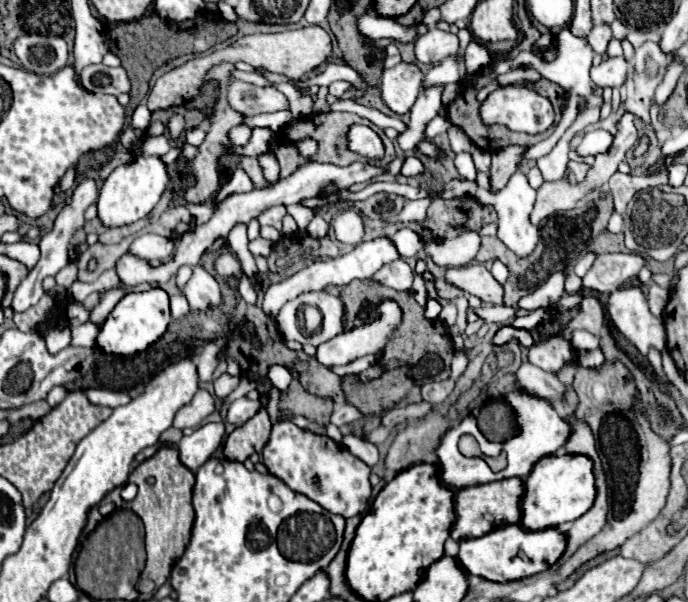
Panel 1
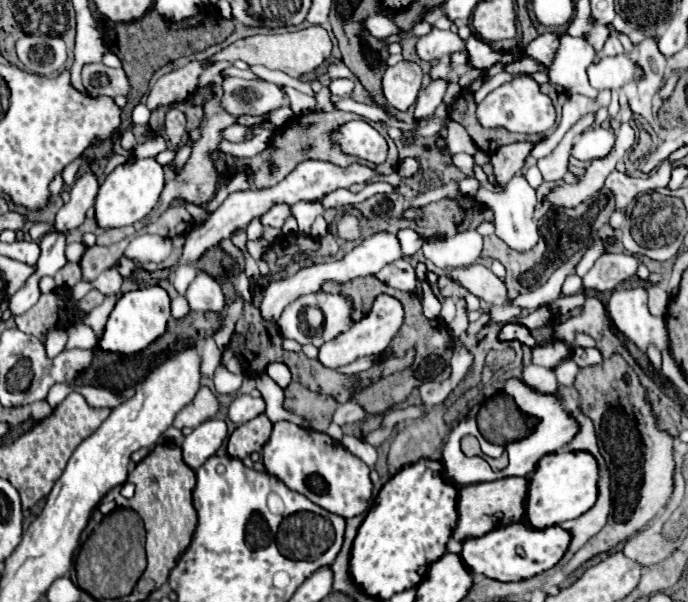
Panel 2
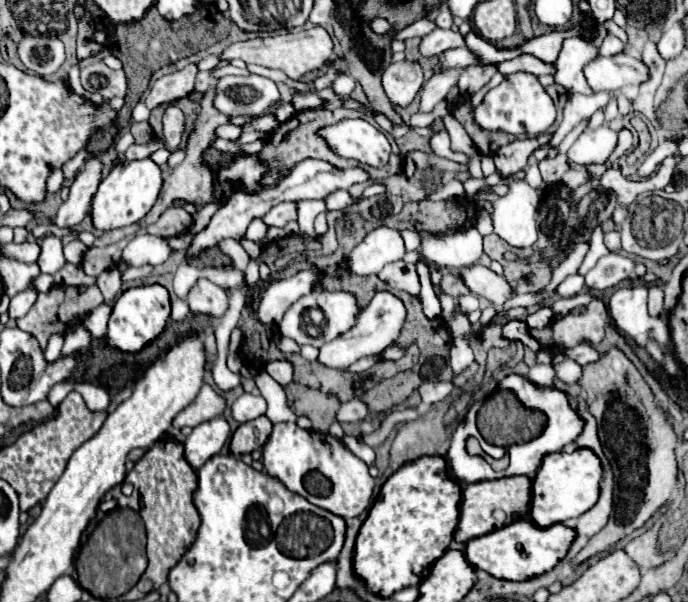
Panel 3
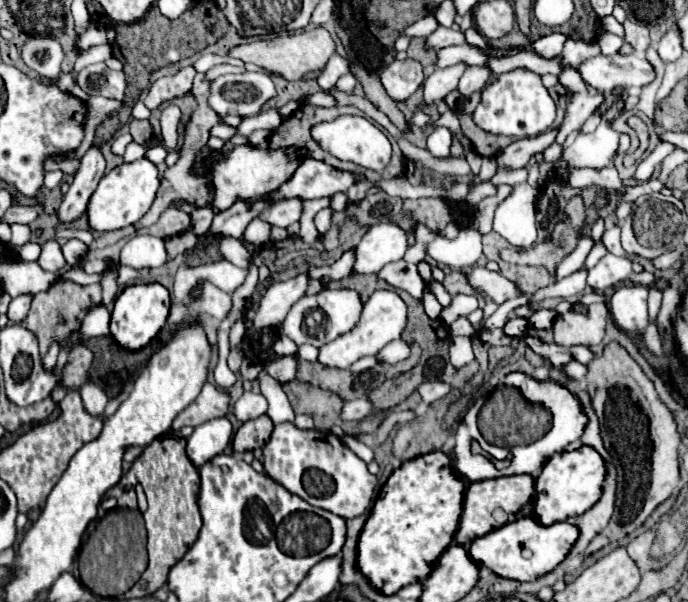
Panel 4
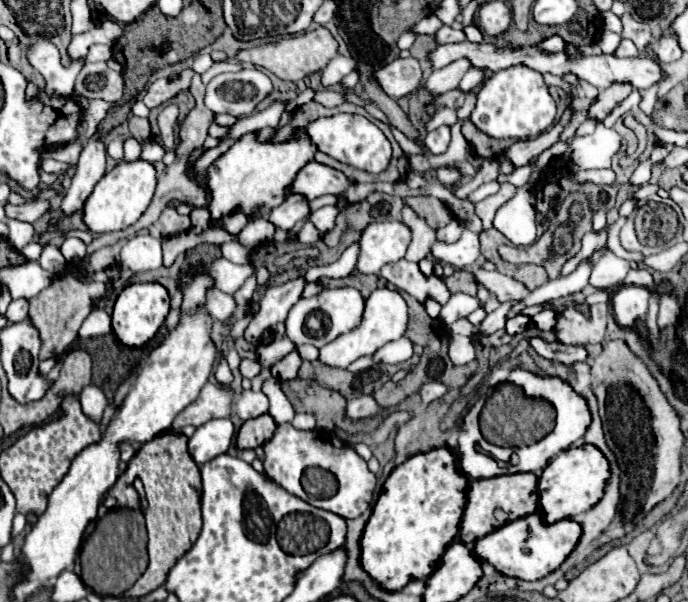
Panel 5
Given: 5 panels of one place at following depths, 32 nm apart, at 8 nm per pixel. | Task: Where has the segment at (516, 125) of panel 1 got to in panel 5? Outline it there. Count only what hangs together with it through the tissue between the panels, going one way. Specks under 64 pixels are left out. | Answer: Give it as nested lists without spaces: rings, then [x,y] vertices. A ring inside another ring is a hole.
[[[524,64],[492,72],[476,90],[476,106],[470,114],[470,122],[492,138],[530,140],[548,130],[556,120],[556,102],[544,84],[544,78],[534,68]]]

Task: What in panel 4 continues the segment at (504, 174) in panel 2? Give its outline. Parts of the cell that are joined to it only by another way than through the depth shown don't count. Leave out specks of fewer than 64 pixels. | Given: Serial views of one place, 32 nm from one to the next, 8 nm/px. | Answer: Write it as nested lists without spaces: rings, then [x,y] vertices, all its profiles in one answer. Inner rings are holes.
[[[558,128],[548,130],[536,138],[524,138],[518,142],[512,142],[510,146],[506,146],[498,156],[496,162],[500,168],[508,168],[508,170],[516,170],[516,168],[524,168],[528,164],[528,160],[532,156],[536,156],[538,152],[544,152],[550,144],[554,144],[558,134]]]

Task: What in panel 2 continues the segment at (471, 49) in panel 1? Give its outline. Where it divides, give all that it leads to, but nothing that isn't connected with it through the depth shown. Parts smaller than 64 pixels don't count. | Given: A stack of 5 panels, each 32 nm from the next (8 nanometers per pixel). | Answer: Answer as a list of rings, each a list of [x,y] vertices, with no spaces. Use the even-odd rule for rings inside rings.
[[[474,34],[466,40],[466,50],[470,54],[470,64],[474,68],[490,68],[490,66],[500,64],[500,62],[506,64],[506,62],[512,62],[518,56],[516,52],[506,52],[506,54],[496,52],[488,42],[480,40]]]

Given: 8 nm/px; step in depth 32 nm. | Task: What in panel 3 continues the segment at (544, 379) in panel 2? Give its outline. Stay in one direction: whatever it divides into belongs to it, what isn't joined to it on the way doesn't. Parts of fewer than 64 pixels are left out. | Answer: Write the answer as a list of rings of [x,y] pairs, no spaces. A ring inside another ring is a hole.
[[[550,364],[532,366],[528,372],[528,380],[532,380],[538,386],[552,386],[554,384],[554,368]]]

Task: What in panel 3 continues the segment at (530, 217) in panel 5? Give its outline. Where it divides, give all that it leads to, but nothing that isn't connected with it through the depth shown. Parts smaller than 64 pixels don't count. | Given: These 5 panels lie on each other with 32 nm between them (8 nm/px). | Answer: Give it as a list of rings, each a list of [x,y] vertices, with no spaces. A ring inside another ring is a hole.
[[[526,180],[512,182],[508,194],[502,198],[490,191],[480,191],[478,197],[494,204],[494,232],[500,238],[516,248],[534,246],[538,240],[536,210],[540,198]]]

